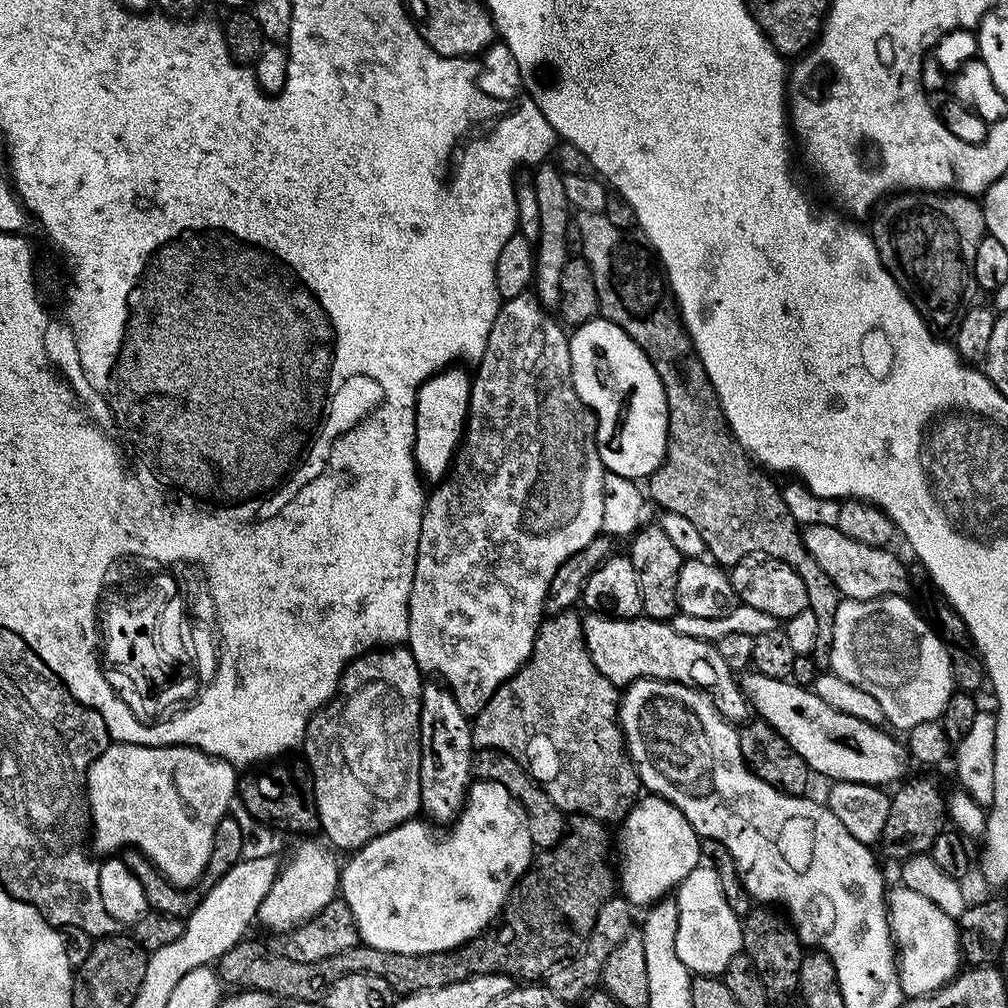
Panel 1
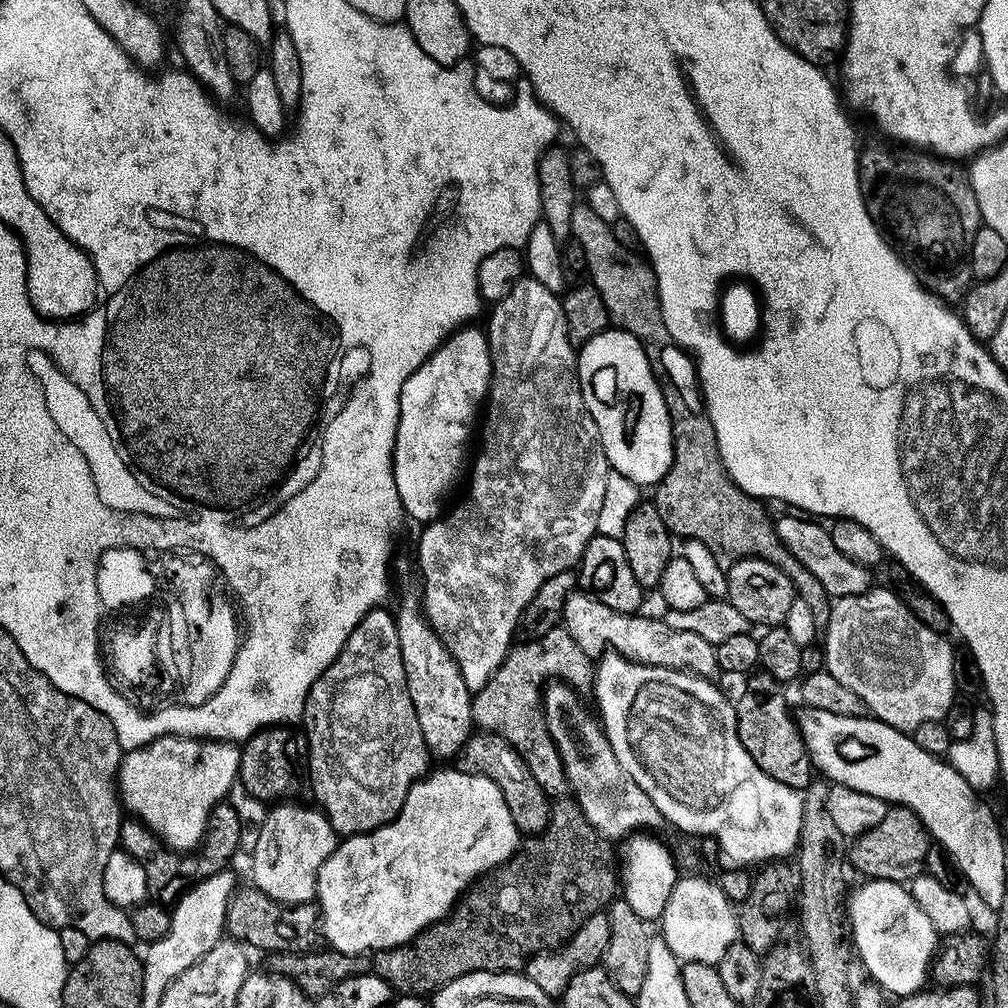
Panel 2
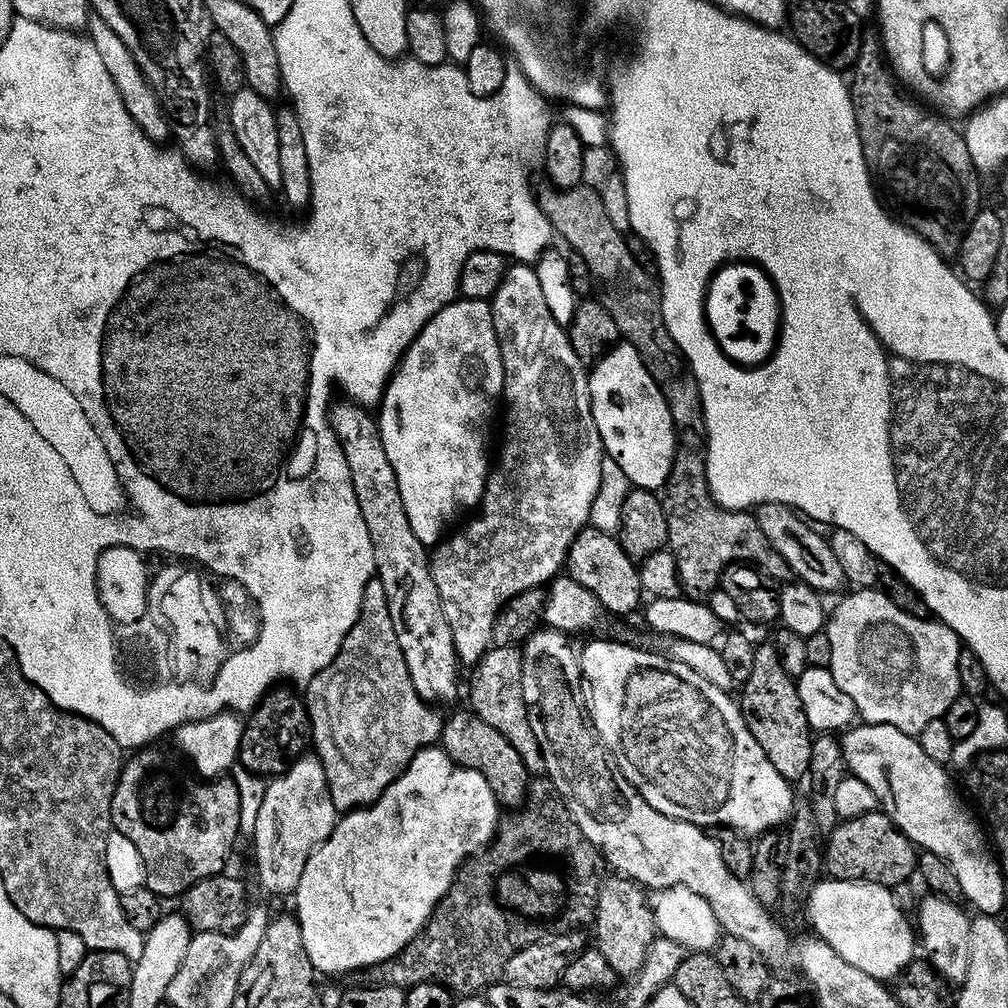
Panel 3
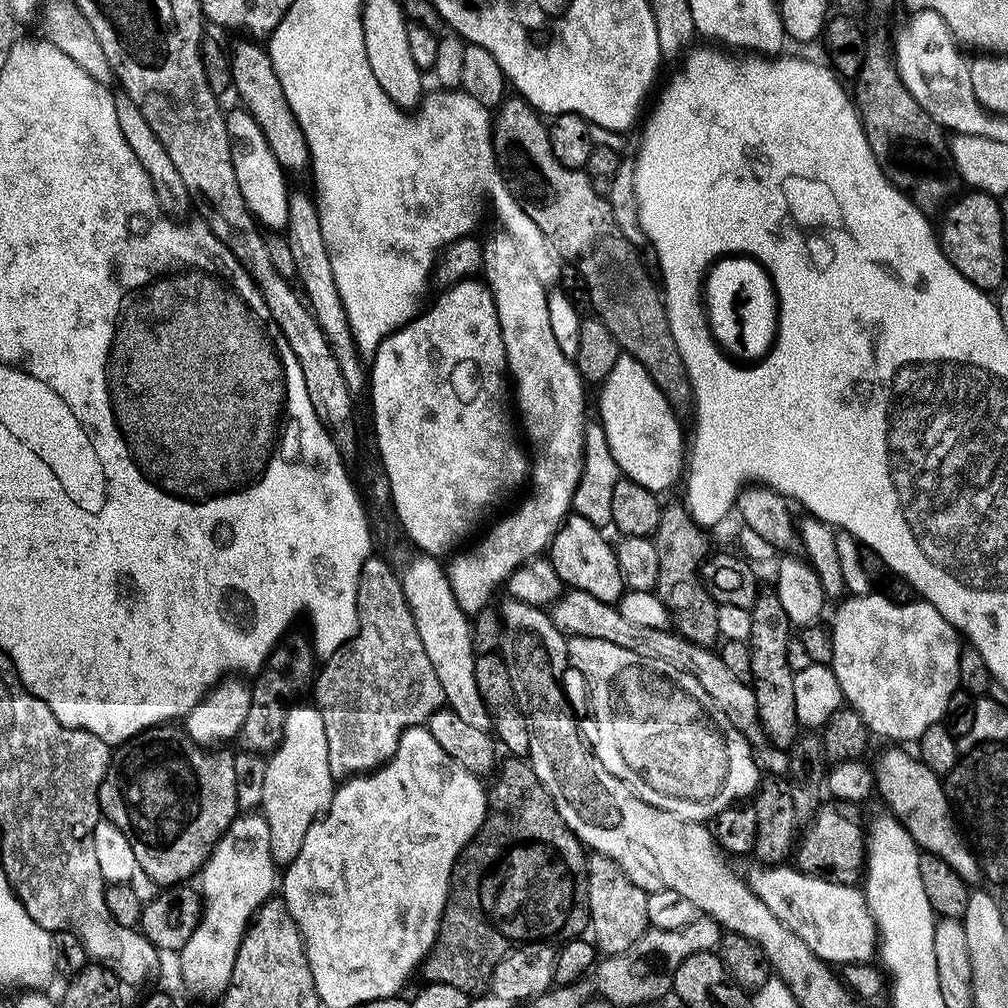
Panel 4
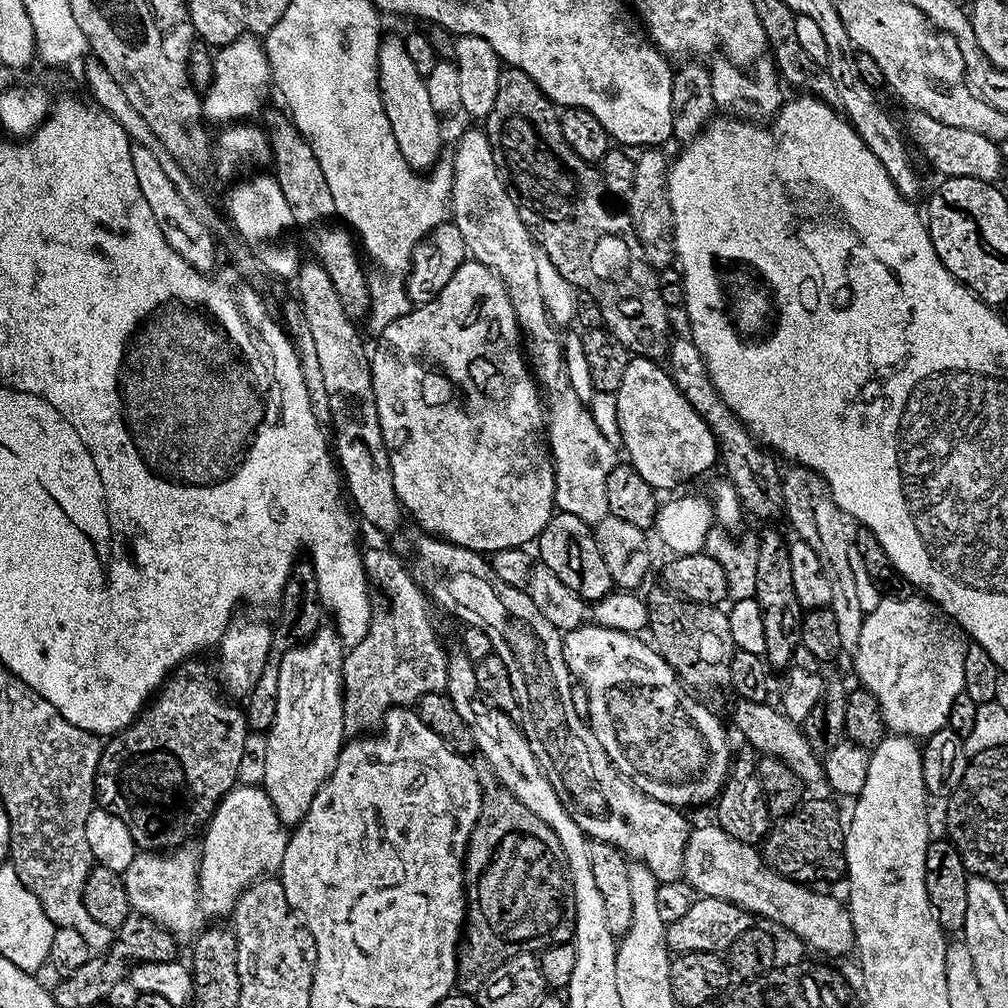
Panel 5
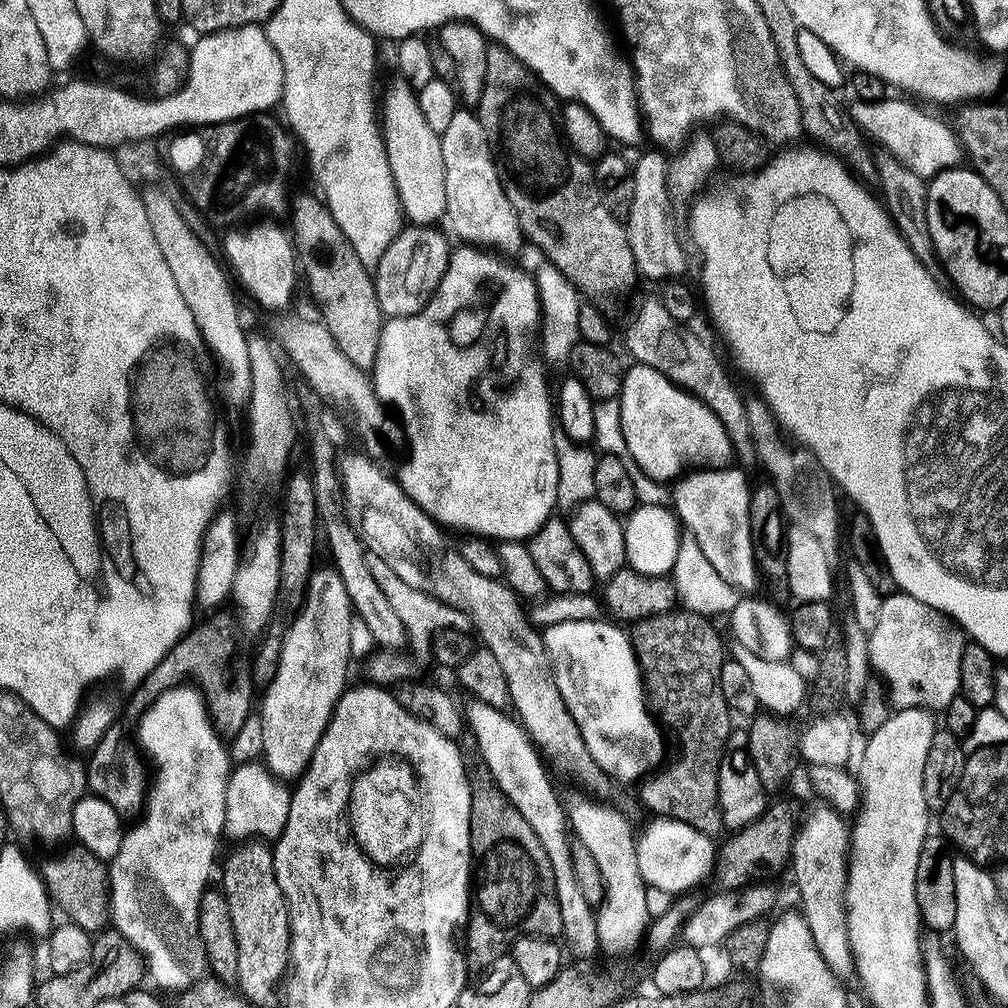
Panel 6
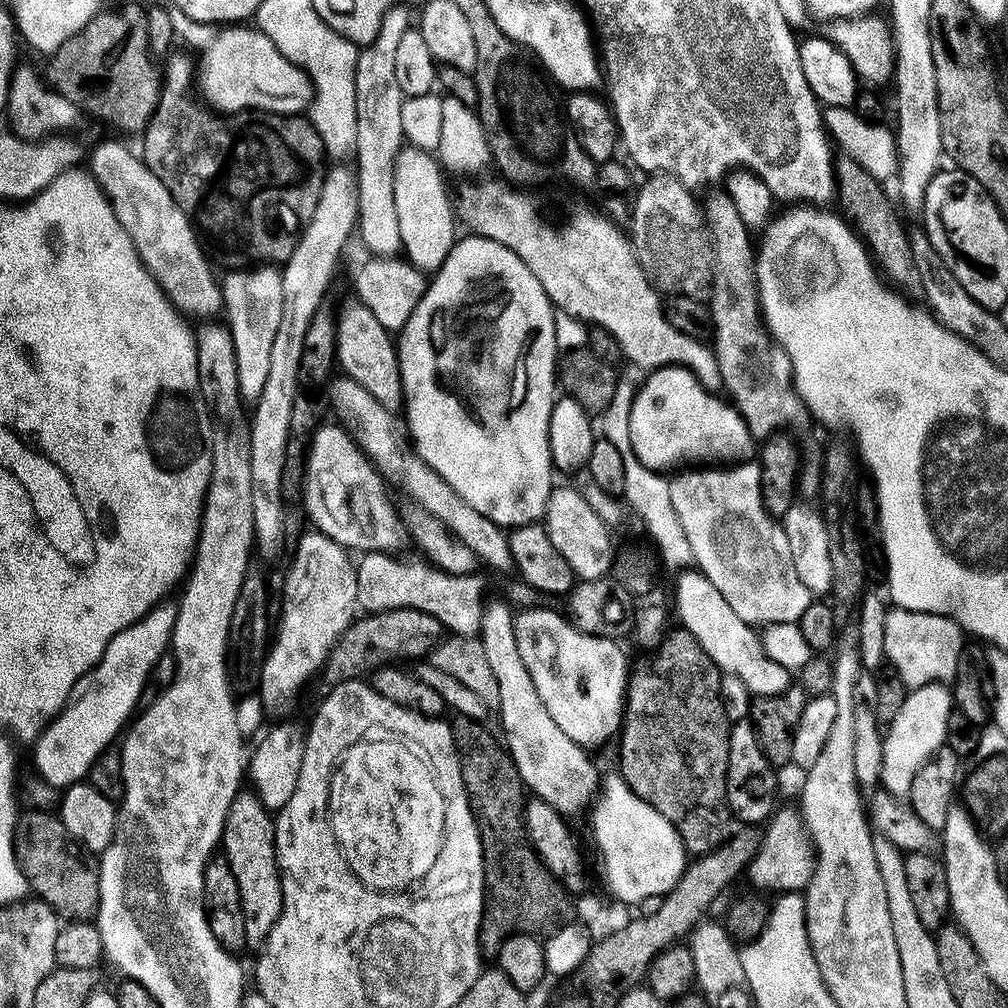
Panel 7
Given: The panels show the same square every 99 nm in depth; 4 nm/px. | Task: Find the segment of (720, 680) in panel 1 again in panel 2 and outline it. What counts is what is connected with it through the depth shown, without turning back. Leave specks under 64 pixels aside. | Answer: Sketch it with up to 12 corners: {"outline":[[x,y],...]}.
{"outline":[[577,590],[562,626],[584,653],[721,675],[715,644]]}

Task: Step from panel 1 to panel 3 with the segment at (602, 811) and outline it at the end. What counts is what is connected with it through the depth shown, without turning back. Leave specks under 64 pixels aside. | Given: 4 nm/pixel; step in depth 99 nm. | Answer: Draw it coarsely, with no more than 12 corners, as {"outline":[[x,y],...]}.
{"outline":[[489,647],[471,669],[471,711],[544,772],[522,698],[521,649]]}

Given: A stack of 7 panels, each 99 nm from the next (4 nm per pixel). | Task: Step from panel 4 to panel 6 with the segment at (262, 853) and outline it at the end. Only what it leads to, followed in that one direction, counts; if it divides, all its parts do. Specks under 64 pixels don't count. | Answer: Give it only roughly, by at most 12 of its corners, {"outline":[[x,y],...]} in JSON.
{"outline":[[259,759],[228,775],[224,836],[275,841],[292,788]]}

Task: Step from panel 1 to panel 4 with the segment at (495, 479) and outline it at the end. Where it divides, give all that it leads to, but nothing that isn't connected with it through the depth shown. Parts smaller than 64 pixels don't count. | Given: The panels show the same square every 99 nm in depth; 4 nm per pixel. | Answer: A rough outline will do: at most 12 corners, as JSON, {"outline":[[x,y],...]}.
{"outline":[[503,230],[484,244],[528,497],[447,561],[469,614],[549,551],[584,465],[585,381],[549,289]]}

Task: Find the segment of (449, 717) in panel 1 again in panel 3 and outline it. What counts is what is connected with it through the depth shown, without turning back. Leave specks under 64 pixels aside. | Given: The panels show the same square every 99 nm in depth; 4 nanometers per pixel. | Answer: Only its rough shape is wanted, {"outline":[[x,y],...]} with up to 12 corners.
{"outline":[[331,409],[412,689],[461,669],[429,549],[410,530],[377,417]]}

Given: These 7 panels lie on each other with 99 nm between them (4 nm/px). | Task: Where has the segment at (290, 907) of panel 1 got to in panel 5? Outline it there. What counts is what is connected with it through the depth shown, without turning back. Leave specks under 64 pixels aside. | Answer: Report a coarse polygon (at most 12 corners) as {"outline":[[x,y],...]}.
{"outline":[[333,629],[280,658],[262,787],[303,820],[346,740]]}

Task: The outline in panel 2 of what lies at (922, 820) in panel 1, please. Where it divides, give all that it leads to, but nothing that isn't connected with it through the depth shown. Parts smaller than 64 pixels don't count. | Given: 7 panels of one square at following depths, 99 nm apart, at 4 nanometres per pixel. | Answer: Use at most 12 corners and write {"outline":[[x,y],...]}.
{"outline":[[892,806],[851,841],[868,880],[904,884],[925,871],[930,837]]}

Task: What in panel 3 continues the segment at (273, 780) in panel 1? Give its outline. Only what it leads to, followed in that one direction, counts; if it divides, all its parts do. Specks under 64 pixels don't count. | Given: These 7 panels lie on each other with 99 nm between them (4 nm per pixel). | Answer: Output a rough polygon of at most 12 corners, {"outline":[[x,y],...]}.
{"outline":[[277,686],[244,720],[238,764],[280,776],[306,748],[303,699]]}

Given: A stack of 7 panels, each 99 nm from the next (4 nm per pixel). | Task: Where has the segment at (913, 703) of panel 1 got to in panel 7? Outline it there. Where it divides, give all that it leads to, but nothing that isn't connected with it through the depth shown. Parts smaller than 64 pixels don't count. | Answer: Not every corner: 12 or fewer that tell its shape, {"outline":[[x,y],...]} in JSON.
{"outline":[[889,607],[884,654],[905,689],[956,675],[966,643],[942,614]]}

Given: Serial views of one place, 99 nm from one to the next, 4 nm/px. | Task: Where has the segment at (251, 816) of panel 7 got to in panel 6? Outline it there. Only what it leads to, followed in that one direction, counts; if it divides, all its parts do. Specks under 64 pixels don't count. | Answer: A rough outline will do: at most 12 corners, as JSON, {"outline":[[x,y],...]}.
{"outline":[[246,840],[224,860],[238,988],[277,1003],[292,926],[273,849]]}

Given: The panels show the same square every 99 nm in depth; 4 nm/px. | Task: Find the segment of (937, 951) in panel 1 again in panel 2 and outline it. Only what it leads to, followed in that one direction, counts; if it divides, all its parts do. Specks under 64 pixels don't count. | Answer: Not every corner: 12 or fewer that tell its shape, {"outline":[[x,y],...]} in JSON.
{"outline":[[904,884],[846,900],[871,981],[896,998],[927,985],[938,933]]}

